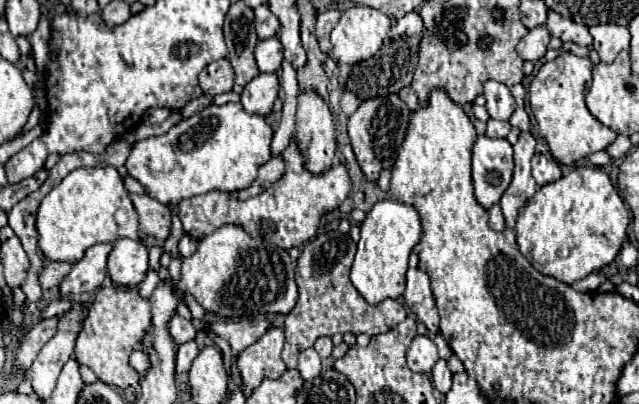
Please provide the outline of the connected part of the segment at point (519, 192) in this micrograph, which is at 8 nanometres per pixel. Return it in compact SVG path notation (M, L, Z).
M521 132L519 142L513 146L513 150L515 150L513 180L499 202L507 228L515 228L519 208L525 206L525 202L535 194L535 188L537 188L535 180L531 176L531 158L533 158L533 150L535 150L533 134Z

